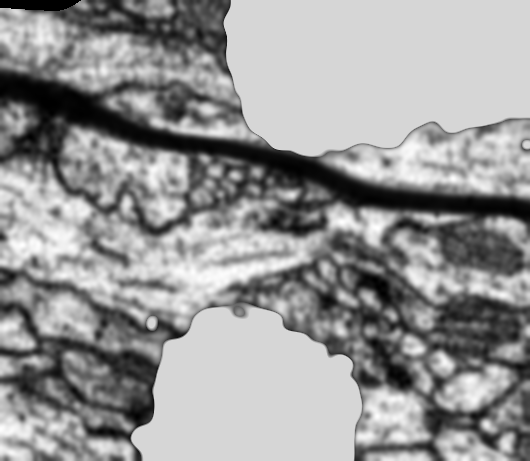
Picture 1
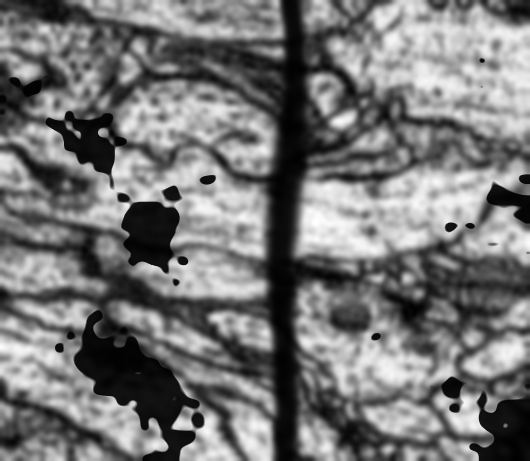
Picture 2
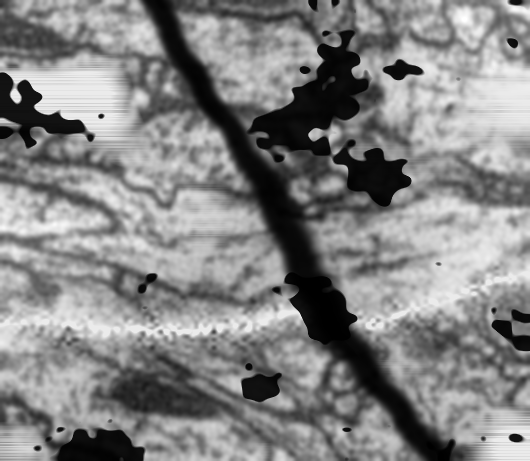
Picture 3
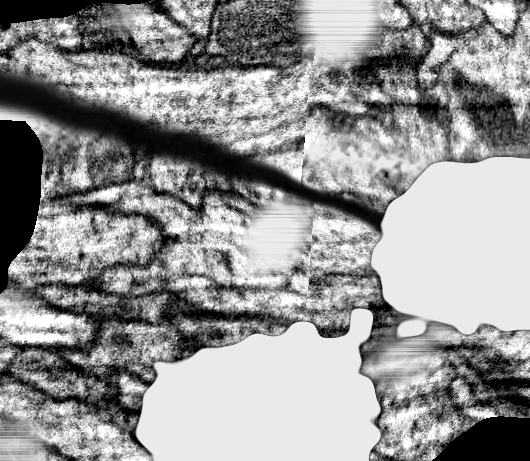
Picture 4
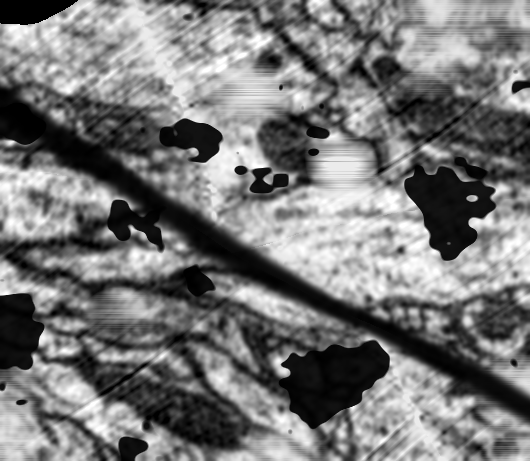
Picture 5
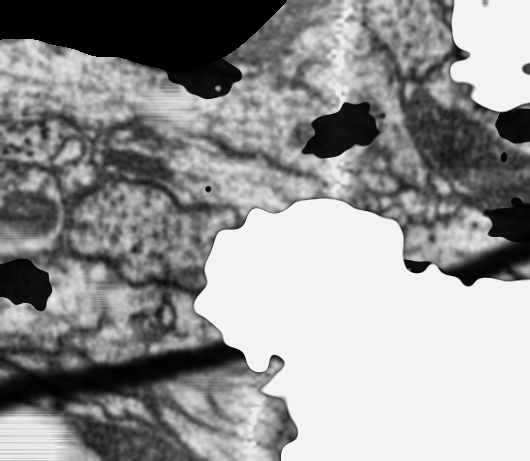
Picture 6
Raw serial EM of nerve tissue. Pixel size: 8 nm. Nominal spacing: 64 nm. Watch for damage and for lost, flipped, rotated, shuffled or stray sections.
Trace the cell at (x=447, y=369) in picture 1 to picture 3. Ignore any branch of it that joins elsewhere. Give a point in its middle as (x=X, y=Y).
(x=514, y=368)

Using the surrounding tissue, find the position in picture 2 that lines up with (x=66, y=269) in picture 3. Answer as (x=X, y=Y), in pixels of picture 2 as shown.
(x=54, y=240)

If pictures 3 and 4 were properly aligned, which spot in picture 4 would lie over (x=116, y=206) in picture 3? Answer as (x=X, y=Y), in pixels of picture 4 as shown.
(x=150, y=220)

